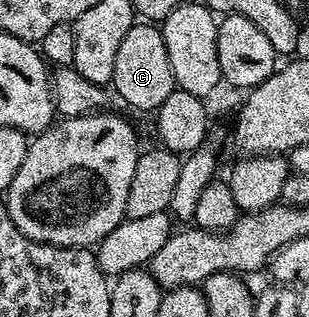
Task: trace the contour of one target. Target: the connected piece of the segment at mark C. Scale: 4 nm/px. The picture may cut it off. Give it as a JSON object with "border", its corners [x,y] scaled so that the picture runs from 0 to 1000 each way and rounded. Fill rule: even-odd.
{"border":[[[443,69],[411,95],[372,167],[359,278],[382,290],[411,325],[456,353],[492,356],[518,341],[528,319],[566,287],[553,202],[528,132],[518,85],[495,69]]]}

